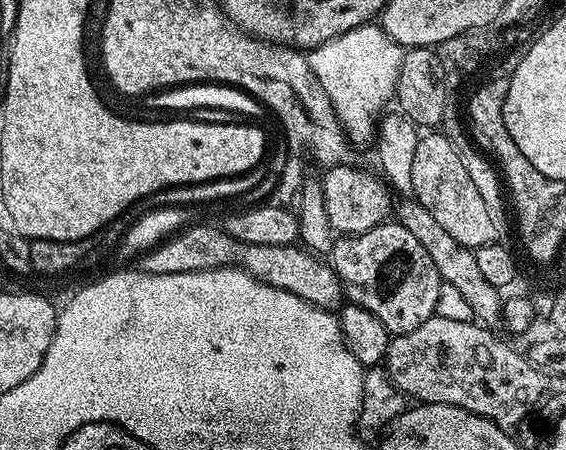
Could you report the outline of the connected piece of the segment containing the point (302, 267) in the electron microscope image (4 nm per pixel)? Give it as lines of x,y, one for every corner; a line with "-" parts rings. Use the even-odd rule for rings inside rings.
187,225
177,233
170,234
157,246
151,247
139,258
139,268
142,272
159,276
217,270
220,266
235,266
238,270
245,270
252,278
258,278
269,286
291,292
321,310
332,311
343,302
341,282
332,265
324,257
297,244
243,244
226,233
220,225

